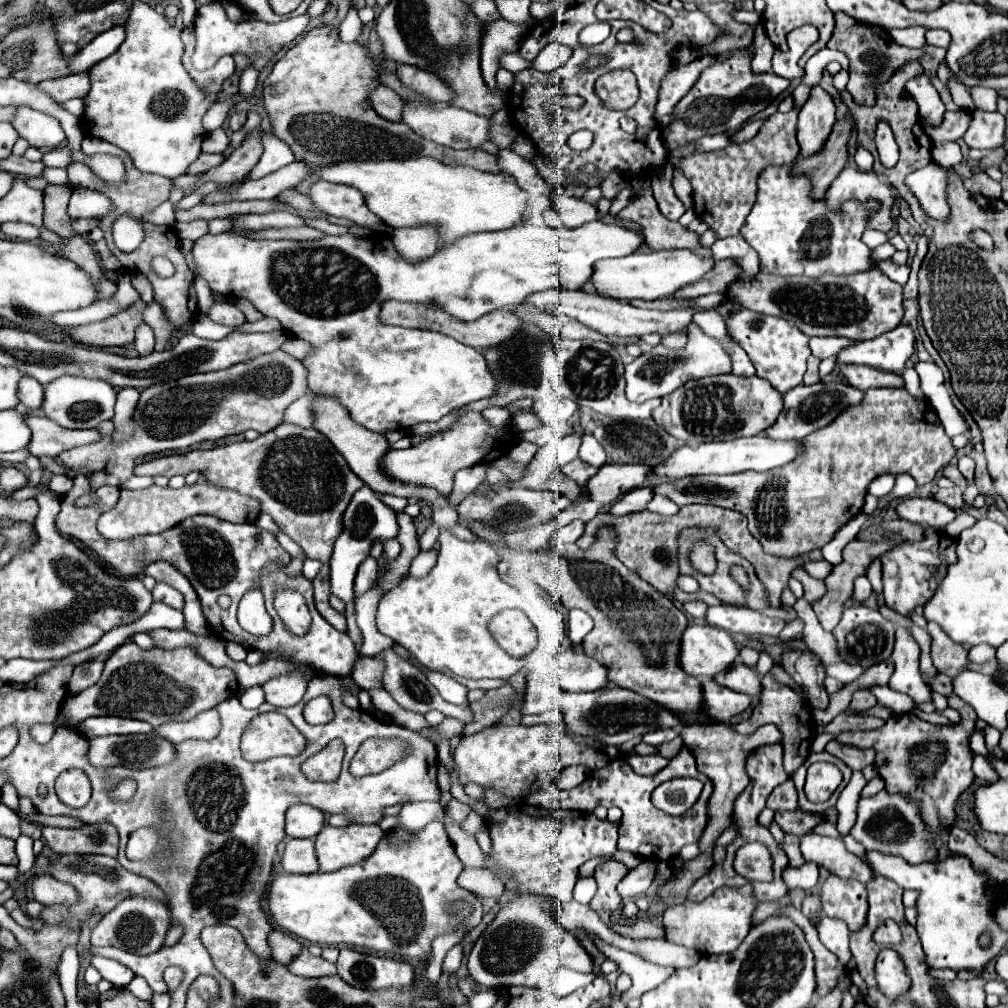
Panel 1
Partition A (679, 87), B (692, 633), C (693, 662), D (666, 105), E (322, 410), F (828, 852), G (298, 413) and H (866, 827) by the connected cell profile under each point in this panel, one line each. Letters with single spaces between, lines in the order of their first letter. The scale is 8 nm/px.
A D
B C
E
F
G
H

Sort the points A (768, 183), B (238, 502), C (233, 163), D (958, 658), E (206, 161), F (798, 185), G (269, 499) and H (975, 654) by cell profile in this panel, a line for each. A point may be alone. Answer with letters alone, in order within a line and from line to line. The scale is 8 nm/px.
A F
B
C
D
E
G
H

